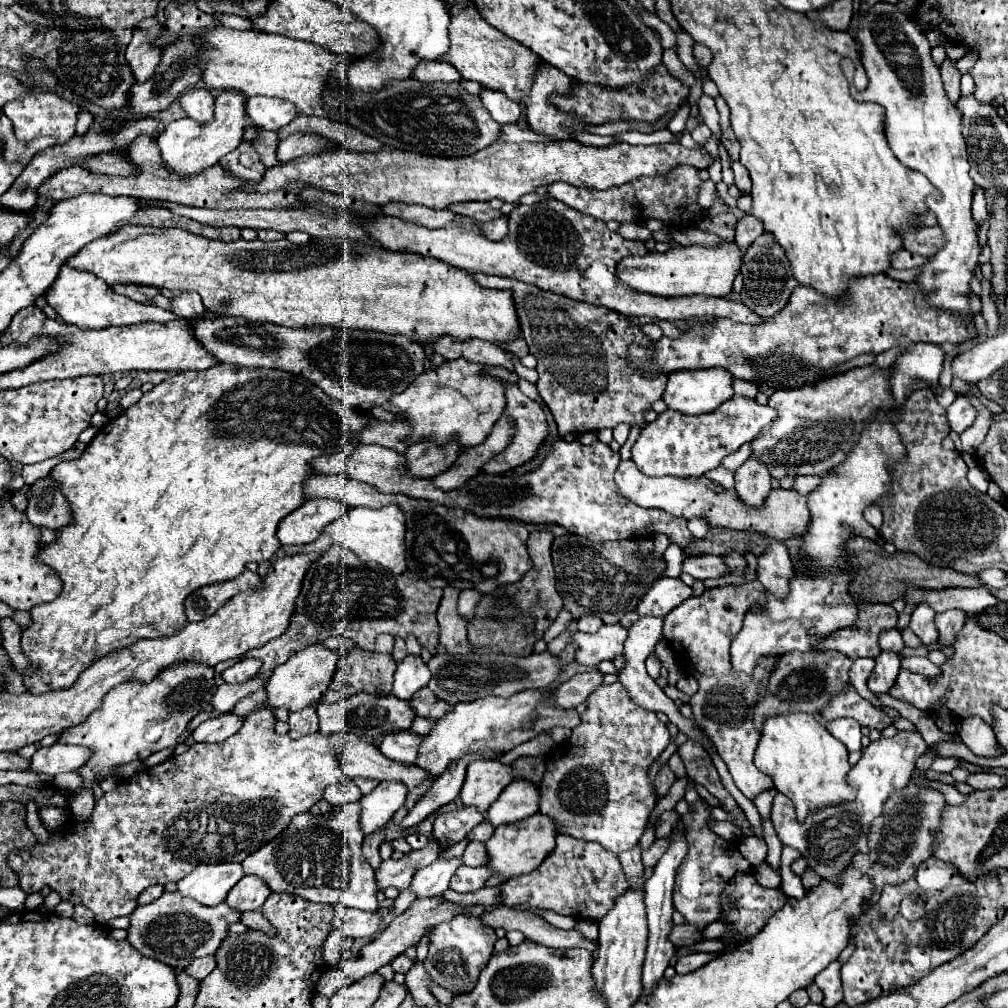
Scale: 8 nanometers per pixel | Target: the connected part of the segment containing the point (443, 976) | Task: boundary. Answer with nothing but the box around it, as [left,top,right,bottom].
[424,916,496,994]

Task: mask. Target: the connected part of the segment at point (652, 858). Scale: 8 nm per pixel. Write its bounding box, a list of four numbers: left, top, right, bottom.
[642,836,672,868]

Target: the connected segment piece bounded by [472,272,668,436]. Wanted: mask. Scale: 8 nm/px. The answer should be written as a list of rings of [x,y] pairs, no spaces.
[[[472,272],[472,278],[486,288],[498,288],[498,290],[510,290],[514,296],[516,304],[516,314],[520,322],[520,332],[530,348],[530,354],[538,358],[538,394],[550,408],[558,434],[566,436],[568,432],[572,434],[582,434],[582,432],[596,432],[602,428],[614,428],[620,422],[626,422],[630,426],[640,426],[644,428],[648,422],[644,420],[646,410],[652,408],[656,400],[662,398],[666,380],[668,376],[642,376],[642,372],[634,372],[626,360],[626,344],[630,340],[650,340],[640,332],[640,326],[632,326],[626,316],[608,310],[604,306],[592,306],[586,302],[578,302],[554,292],[540,290],[538,286],[512,280],[512,278],[500,278],[500,276],[486,276],[482,272]]]

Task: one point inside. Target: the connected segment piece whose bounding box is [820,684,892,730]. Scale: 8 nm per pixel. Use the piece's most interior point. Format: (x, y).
(847, 704)

